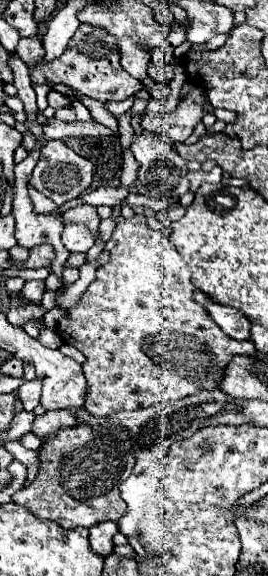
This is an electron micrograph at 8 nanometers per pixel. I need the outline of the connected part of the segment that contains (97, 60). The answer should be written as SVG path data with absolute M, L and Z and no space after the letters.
M80 24L80 28L74 34L74 38L70 40L66 52L62 56L54 58L52 62L40 62L38 66L34 66L30 70L30 78L36 84L46 84L46 82L66 84L90 98L102 100L102 102L124 100L142 88L142 82L138 82L126 70L122 70L120 54L118 54L118 48L114 46L114 38L110 38L110 34L106 34L102 28L96 28L90 24Z

